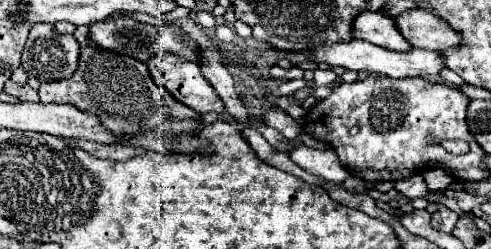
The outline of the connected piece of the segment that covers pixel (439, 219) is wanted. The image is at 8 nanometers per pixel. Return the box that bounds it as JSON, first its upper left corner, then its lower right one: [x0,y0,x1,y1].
[431,205,457,233]

